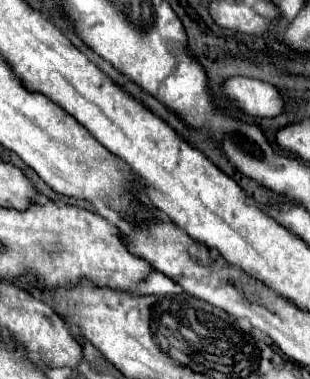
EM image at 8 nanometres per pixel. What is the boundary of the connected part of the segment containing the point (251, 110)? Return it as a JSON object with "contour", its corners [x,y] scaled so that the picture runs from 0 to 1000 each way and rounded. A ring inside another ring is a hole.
{"contour":[[[745,203],[719,224],[719,245],[810,309],[887,309],[913,293],[900,235],[835,208]]]}

